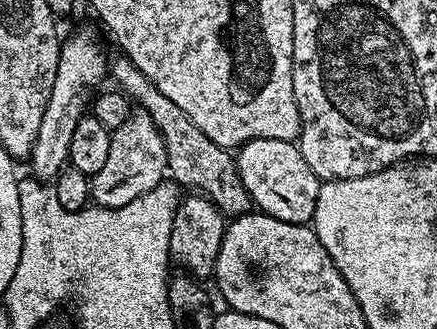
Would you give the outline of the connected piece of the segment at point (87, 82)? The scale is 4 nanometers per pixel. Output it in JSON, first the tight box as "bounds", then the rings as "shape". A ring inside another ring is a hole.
{"bounds":[28,31,109,182],"shape":[[[92,31],[78,32],[63,41],[48,105],[40,120],[33,150],[28,157],[28,164],[32,166],[31,173],[35,179],[43,182],[53,181],[59,170],[67,165],[73,131],[76,130],[80,118],[87,115],[95,92],[102,86],[102,80],[107,79],[109,68],[109,59]]]}

